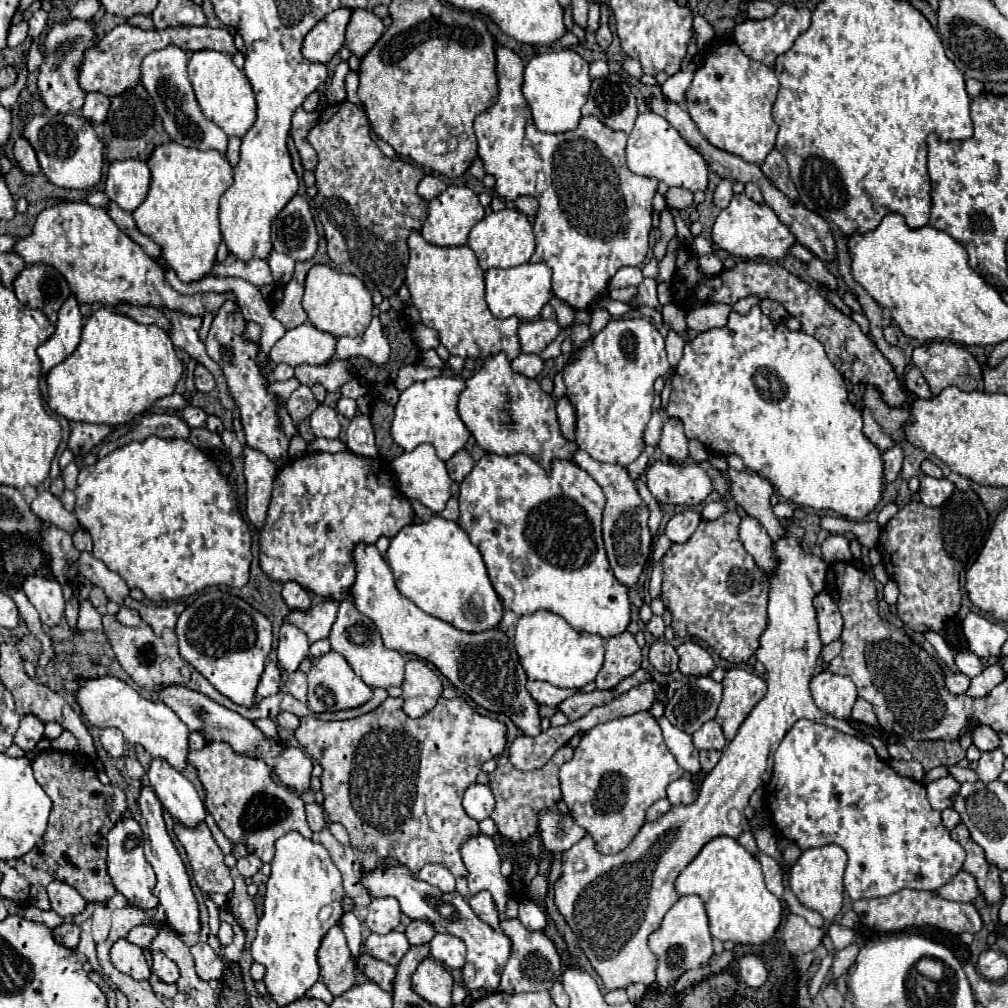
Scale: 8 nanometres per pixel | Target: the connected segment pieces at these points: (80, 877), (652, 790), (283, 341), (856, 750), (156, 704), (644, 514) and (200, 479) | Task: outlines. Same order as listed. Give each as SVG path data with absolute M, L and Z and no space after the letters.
M43 751L33 759L35 781L53 801L47 833L35 851L29 851L23 861L35 869L47 871L53 879L75 887L87 901L107 903L115 893L107 873L107 833L123 817L127 809L125 793L115 785L103 785L97 779L93 763L81 753Z
M635 713L621 719L613 719L589 729L571 761L563 763L559 769L559 781L563 799L573 815L575 823L579 823L587 833L597 841L599 851L603 853L619 853L631 839L639 833L645 823L645 811L659 799L665 797L665 789L671 781L683 777L683 769L677 765L675 757L667 751L661 735L661 727L651 713Z
M311 323L289 329L271 349L269 359L273 363L297 365L323 365L335 355L337 339L331 333L315 329Z
M799 719L789 731L787 735L783 737L781 745L777 747L775 751L775 765L773 765L773 779L769 783L769 787L765 787L765 795L767 795L767 803L769 803L769 811L773 813L773 821L775 821L775 827L777 831L797 843L801 849L809 849L809 847L819 847L819 845L839 845L845 849L847 857L849 857L849 869L847 869L847 877L845 877L845 891L851 895L851 899L873 899L873 897L885 897L885 895L891 895L891 893L897 893L905 887L909 889L923 889L923 891L935 891L939 889L943 883L947 883L949 879L953 879L961 867L963 867L963 859L965 859L965 851L963 847L951 839L949 831L943 827L941 823L941 813L935 811L929 803L927 803L927 793L925 793L925 787L915 781L915 779L907 779L907 777L901 777L899 773L895 773L885 761L881 761L875 753L875 749L859 739L859 737L853 737L853 735L845 735L837 729L831 729L827 725L821 725L821 723L815 723L815 721L809 721L809 719Z
M103 675L103 677L95 677L95 679L79 677L77 683L79 683L79 687L75 693L75 701L79 703L83 717L91 725L101 727L101 729L105 725L119 729L125 737L125 743L143 745L149 755L169 761L169 765L179 771L187 765L189 729L179 719L179 715L175 711L171 711L163 701L143 699L131 685L127 685L125 681L121 681L113 675Z
M581 449L575 453L575 465L581 467L583 471L587 471L605 493L605 499L607 499L607 505L603 511L605 551L607 551L607 557L609 557L609 563L611 563L611 569L615 573L617 581L631 589L637 583L641 571L645 569L645 563L651 553L651 535L649 535L649 527L647 527L647 517L649 517L647 505L639 497L637 487L631 481L631 477L627 475L625 467L595 461L591 455L587 455Z
M147 437L145 441L131 441L123 447L117 447L113 453L107 457L99 459L95 465L85 465L79 471L77 479L77 503L75 503L75 515L79 519L79 525L91 535L93 539L93 557L101 559L111 571L119 573L119 577L127 583L129 589L137 587L145 593L147 599L151 601L175 601L181 597L189 597L205 587L211 585L229 585L229 587L243 587L249 581L249 565L251 565L251 533L249 525L243 521L235 493L233 493L233 483L219 473L217 463L205 455L201 449L197 449L193 443L187 439L161 439L161 437Z

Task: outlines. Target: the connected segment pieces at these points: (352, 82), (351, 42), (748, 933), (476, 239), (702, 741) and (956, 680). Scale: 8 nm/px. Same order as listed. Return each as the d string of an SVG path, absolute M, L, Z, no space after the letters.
M349 71L349 73L347 73L347 79L345 79L347 99L353 101L353 103L357 103L357 105L361 105L361 103L357 101L357 87L359 87L359 75L357 75L357 71Z
M355 9L347 25L345 47L349 47L349 51L361 59L377 43L383 31L385 31L385 25L375 13Z
M727 835L715 837L703 845L699 855L675 879L675 891L703 899L709 931L721 941L761 945L773 937L781 923L781 901L767 891L761 863Z
M503 209L497 213L485 215L479 223L475 223L469 233L467 245L475 251L483 271L493 267L507 269L507 267L523 265L529 261L529 257L535 251L535 235L529 219L523 213L519 213L517 209Z
M707 721L695 735L693 735L695 747L701 749L723 749L727 745L727 739L723 737L723 729L717 721Z
M949 673L947 679L945 679L945 683L947 683L947 687L949 687L951 693L959 695L959 693L965 693L969 689L971 679L967 675L963 675L963 673Z

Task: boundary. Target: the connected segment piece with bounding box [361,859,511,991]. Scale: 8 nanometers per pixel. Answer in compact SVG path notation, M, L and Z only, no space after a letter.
M379 859L377 869L361 869L361 885L371 893L371 897L395 897L401 903L401 911L409 919L429 921L435 931L451 933L465 941L467 963L463 967L463 981L469 991L495 991L501 981L501 971L509 959L511 941L501 931L495 931L483 923L469 903L459 893L441 893L437 887L417 879L405 865L395 859Z

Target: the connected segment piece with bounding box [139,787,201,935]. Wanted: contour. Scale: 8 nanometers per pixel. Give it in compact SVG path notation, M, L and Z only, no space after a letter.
M141 787L139 789L139 811L141 811L141 829L145 835L145 857L149 861L149 865L153 867L155 875L157 875L157 885L155 885L155 895L161 903L161 907L165 909L167 921L169 925L177 931L177 933L195 933L199 935L199 909L197 909L197 901L195 895L191 891L191 883L189 883L189 875L185 871L183 859L179 855L179 851L175 849L165 821L163 821L163 803L159 801L159 797L155 795L153 787Z

